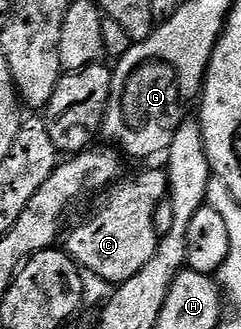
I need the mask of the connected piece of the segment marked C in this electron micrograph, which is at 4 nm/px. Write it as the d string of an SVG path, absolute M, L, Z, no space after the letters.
M163 168L147 170L128 182L120 181L106 195L107 203L84 226L75 226L68 234L66 231L67 253L88 275L96 274L110 284L137 276L137 272L141 272L141 268L153 260L153 252L161 237L155 230L157 204L161 204L168 194L167 171Z

